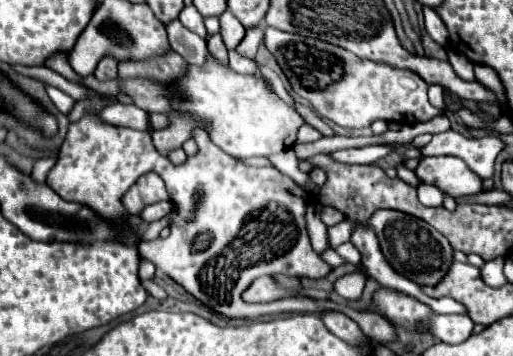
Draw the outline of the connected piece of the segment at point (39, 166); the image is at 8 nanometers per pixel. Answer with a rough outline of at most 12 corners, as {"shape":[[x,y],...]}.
{"shape":[[55,157],[39,159],[31,177],[38,183],[46,182]]}

